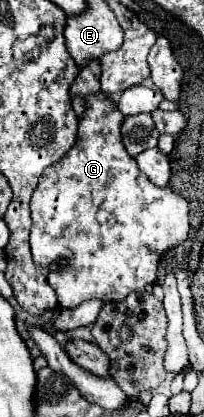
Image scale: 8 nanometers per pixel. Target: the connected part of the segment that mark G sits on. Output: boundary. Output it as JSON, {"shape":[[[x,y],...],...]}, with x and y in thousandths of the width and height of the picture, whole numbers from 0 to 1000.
{"shape":[[[490,223],[431,233],[422,271],[382,300],[373,348],[314,372],[314,386],[216,405],[216,424],[196,424],[157,468],[147,597],[167,631],[225,640],[284,616],[333,626],[333,640],[235,655],[235,679],[275,698],[294,736],[382,736],[431,717],[598,722],[647,698],[706,698],[716,683],[765,674],[784,612],[922,568],[922,482],[833,448],[765,448],[725,424],[686,420],[667,386],[608,357],[588,329],[598,290],[608,276],[529,228]]]}

